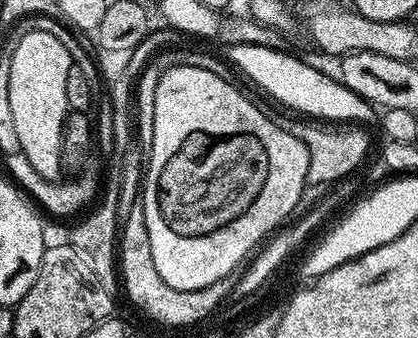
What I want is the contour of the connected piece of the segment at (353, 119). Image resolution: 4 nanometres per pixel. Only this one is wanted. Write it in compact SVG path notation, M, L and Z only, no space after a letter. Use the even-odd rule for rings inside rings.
M229 45L225 48L225 60L235 66L239 72L248 75L267 96L288 107L291 112L318 121L332 123L368 123L376 119L375 106L356 95L337 78L322 73L310 64L292 56L289 52L259 45ZM375 113L375 117L374 117Z

